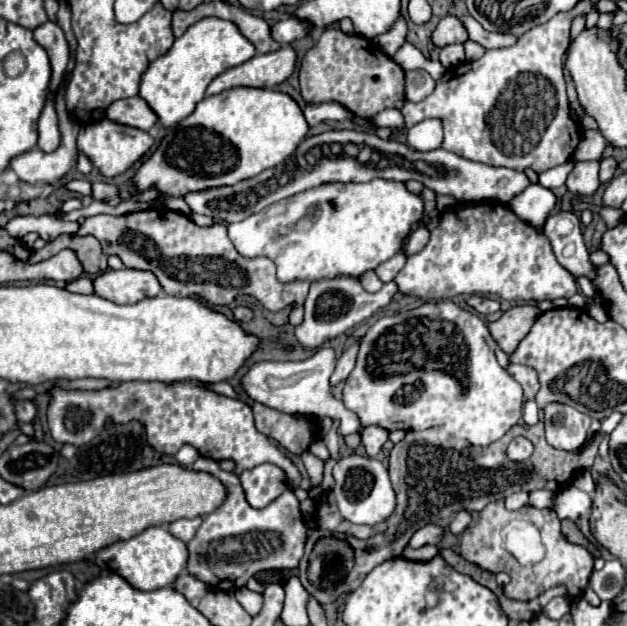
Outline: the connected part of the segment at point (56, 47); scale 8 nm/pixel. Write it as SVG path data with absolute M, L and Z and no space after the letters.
M54 21L42 23L42 27L36 27L32 33L34 33L36 43L40 43L50 57L50 63L52 63L52 91L54 91L58 87L58 83L62 81L64 69L66 69L68 59L70 59L68 41L66 41L62 29Z

